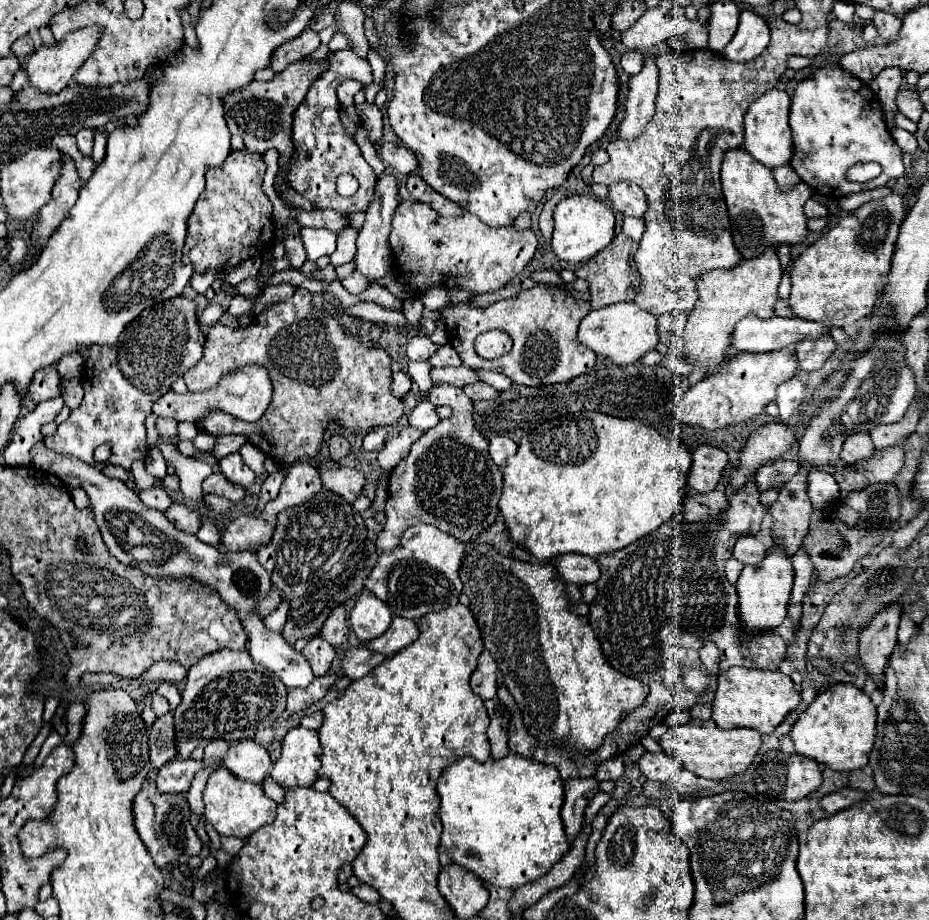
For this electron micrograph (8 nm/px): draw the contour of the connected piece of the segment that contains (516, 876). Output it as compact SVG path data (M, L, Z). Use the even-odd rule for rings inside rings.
M508 754L500 760L488 758L486 762L476 762L476 758L464 756L450 762L442 770L436 792L440 796L438 816L444 828L440 846L452 856L454 864L474 872L486 884L510 890L520 888L544 876L568 852L564 824L560 818L564 788L554 766L524 758L520 754Z

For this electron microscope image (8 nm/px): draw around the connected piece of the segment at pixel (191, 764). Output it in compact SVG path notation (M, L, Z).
M176 758L158 770L154 786L156 786L156 790L160 790L160 794L188 792L190 782L200 768L204 768L204 762L196 762L192 758L188 758L188 760Z

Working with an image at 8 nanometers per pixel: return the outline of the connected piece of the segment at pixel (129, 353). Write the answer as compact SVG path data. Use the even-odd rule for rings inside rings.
M184 296L172 298L172 300L156 304L150 310L144 310L144 314L140 314L140 318L130 322L114 348L98 346L98 344L92 346L90 356L84 364L84 374L82 374L84 400L76 410L70 412L68 420L58 424L58 430L54 436L44 438L44 444L50 450L56 450L56 454L76 456L88 464L94 464L96 446L108 442L108 444L112 444L112 456L110 456L108 464L122 466L124 470L130 470L132 462L144 460L146 458L144 420L152 410L152 402L156 402L160 396L164 396L170 390L170 384L202 358L202 346L204 346L206 338L200 332L196 318L198 318L196 302L192 302ZM120 358L126 358L126 372L118 366Z

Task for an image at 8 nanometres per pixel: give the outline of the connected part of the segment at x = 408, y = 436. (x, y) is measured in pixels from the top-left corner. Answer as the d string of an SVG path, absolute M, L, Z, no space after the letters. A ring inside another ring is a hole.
M404 428L400 434L396 434L394 438L390 438L384 448L378 452L378 462L384 470L392 470L400 460L404 460L410 452L412 442L416 442L422 436L420 430L414 428Z

